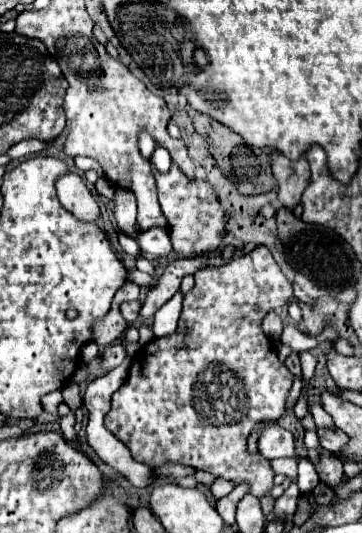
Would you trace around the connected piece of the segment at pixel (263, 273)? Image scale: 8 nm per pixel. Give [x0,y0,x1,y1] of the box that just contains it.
[104,247,294,515]

